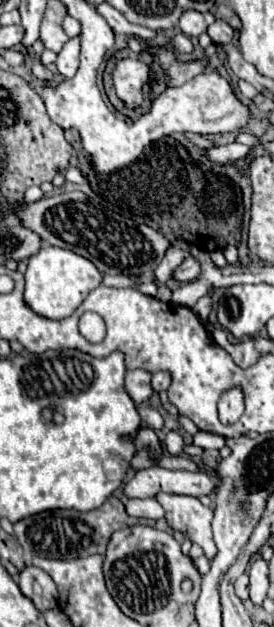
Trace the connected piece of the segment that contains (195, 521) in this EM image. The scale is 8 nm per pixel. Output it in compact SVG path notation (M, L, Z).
M159 494L157 502L165 508L165 518L171 528L183 532L191 542L199 544L209 560L215 558L217 546L211 534L211 508L203 506L193 496Z

